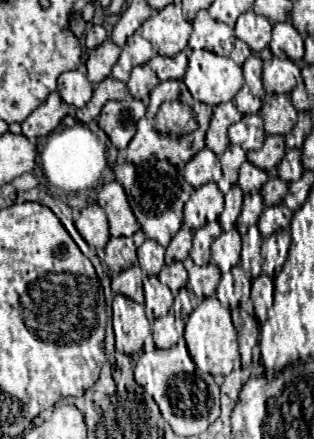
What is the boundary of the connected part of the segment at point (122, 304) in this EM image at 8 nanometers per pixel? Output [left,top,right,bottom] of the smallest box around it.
[112,294,150,356]

